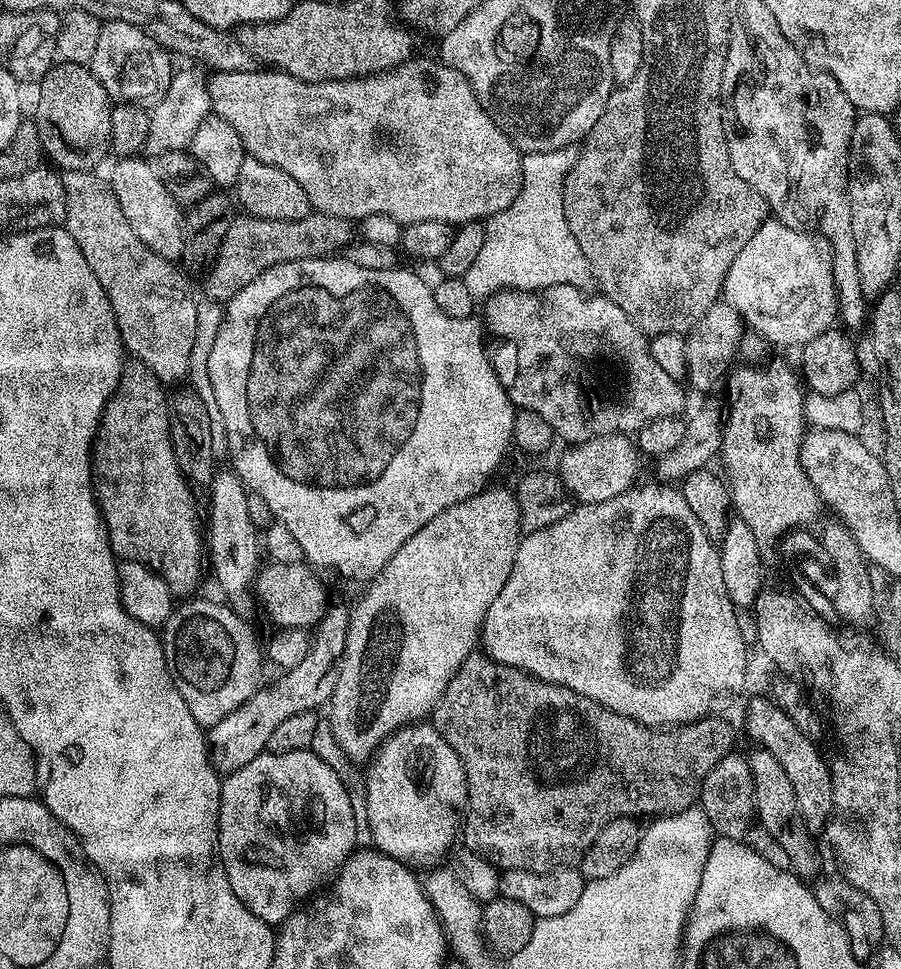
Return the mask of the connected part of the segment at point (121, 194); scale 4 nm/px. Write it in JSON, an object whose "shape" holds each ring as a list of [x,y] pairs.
{"shape":[[[120,158],[112,168],[110,183],[114,190],[114,198],[118,198],[118,206],[122,206],[122,214],[126,214],[126,222],[134,229],[134,234],[154,250],[162,258],[173,262],[184,255],[184,212],[179,200],[164,185],[163,175],[147,164],[144,158]]]}

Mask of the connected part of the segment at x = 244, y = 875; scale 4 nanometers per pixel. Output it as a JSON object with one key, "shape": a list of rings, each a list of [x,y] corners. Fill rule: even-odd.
{"shape":[[[307,751],[259,756],[258,758],[254,758],[252,764],[242,766],[237,772],[227,773],[226,779],[220,785],[219,863],[230,878],[230,886],[234,886],[238,898],[242,898],[245,906],[254,914],[258,914],[258,918],[262,918],[267,924],[273,926],[283,924],[293,912],[297,911],[298,906],[303,905],[313,893],[323,889],[335,877],[336,873],[348,861],[349,856],[352,855],[356,847],[354,806],[350,806],[350,794],[346,794],[346,786],[342,786],[342,778],[338,778],[338,774],[332,772],[330,766],[326,766],[326,762],[322,762],[322,758],[311,755]]]}

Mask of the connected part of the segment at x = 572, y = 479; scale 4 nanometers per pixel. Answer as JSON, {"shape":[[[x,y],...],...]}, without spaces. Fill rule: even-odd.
{"shape":[[[619,432],[606,434],[565,449],[560,456],[558,475],[569,493],[581,504],[606,502],[606,498],[618,498],[618,494],[628,491],[637,483],[636,471],[640,468],[641,457],[635,443],[627,435]]]}

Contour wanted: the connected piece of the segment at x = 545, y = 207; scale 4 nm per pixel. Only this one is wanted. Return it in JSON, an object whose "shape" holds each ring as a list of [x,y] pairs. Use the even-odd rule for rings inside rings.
{"shape":[[[571,144],[549,152],[529,152],[523,157],[520,192],[514,198],[514,202],[506,206],[506,210],[488,217],[484,224],[482,251],[463,277],[470,294],[474,294],[476,301],[484,302],[489,296],[505,290],[536,292],[540,288],[563,284],[587,289],[593,283],[590,262],[586,254],[582,254],[582,246],[578,246],[578,238],[570,234],[570,226],[566,222],[566,210],[562,202],[564,176],[570,174],[579,156],[580,148]]]}

